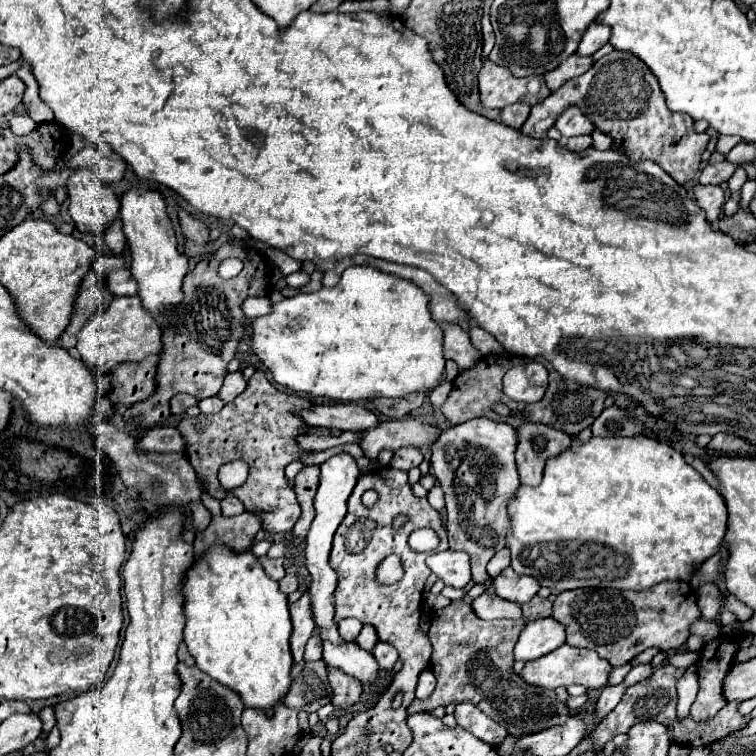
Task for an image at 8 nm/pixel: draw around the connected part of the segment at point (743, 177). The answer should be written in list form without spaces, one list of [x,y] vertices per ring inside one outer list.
[[[739,166],[735,172],[733,172],[733,176],[729,178],[729,190],[731,192],[737,192],[737,190],[741,190],[741,186],[747,182],[747,174],[745,174],[745,170]]]

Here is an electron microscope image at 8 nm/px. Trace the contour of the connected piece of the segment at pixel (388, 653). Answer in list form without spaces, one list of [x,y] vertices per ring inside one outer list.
[[[377,642],[373,648],[373,654],[383,670],[393,670],[393,666],[399,658],[399,652],[389,642]]]

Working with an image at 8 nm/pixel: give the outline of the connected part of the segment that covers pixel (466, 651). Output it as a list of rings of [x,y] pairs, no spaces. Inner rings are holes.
[[[455,600],[449,606],[435,610],[427,636],[433,644],[431,670],[437,676],[437,688],[427,700],[415,700],[407,714],[429,712],[451,702],[471,702],[489,718],[505,726],[515,738],[565,724],[571,712],[557,700],[555,692],[525,684],[513,672],[513,646],[523,626],[523,620],[485,622],[477,618],[473,608],[463,600]]]

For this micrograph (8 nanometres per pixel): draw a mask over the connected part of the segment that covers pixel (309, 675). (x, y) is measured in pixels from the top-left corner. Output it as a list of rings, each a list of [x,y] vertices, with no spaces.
[[[323,660],[305,662],[305,668],[293,680],[291,690],[287,692],[283,702],[289,708],[297,708],[305,712],[317,712],[321,706],[329,704],[331,692],[329,692],[325,662]]]

